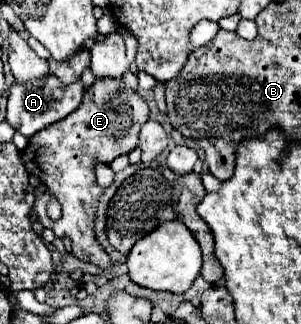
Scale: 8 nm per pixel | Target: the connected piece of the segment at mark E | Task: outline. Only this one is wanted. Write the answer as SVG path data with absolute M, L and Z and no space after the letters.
M100 78L90 88L86 88L82 104L72 114L36 132L32 138L28 138L28 146L20 152L28 174L38 178L40 184L46 186L46 190L52 190L52 194L62 206L62 218L50 220L46 214L50 194L36 194L32 222L42 222L42 226L50 228L58 238L70 238L72 254L84 262L96 264L104 272L110 272L114 262L104 252L94 234L96 208L104 192L96 184L94 166L96 162L110 164L114 158L132 152L138 146L138 132L148 120L148 114L148 106L138 94L138 90L128 88L124 80Z

